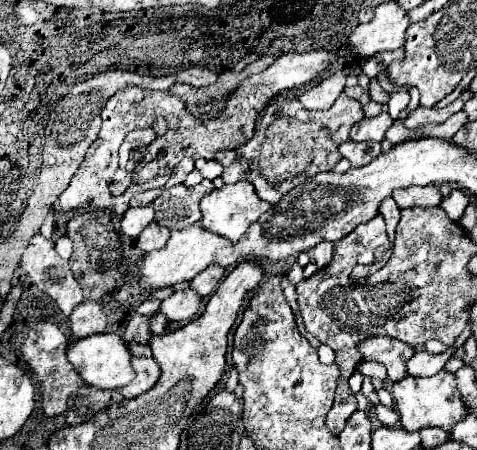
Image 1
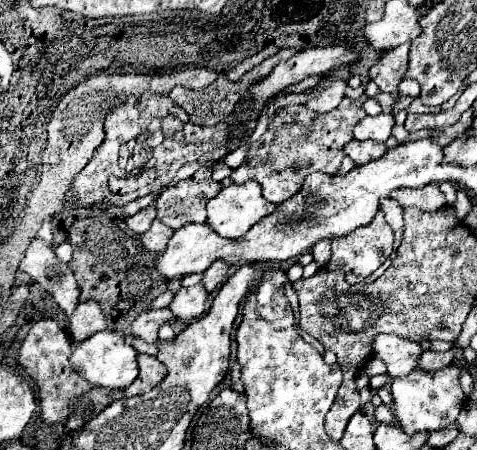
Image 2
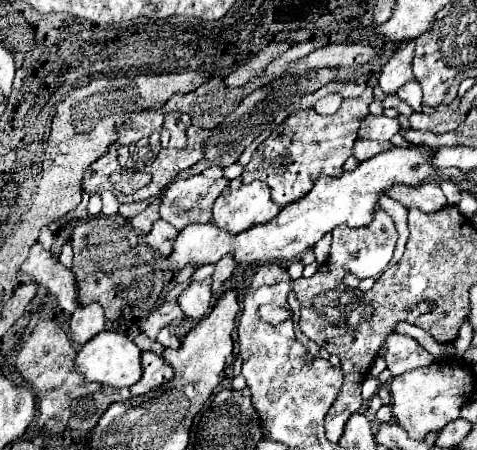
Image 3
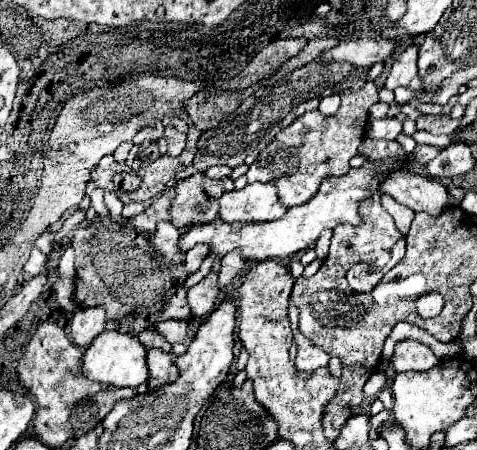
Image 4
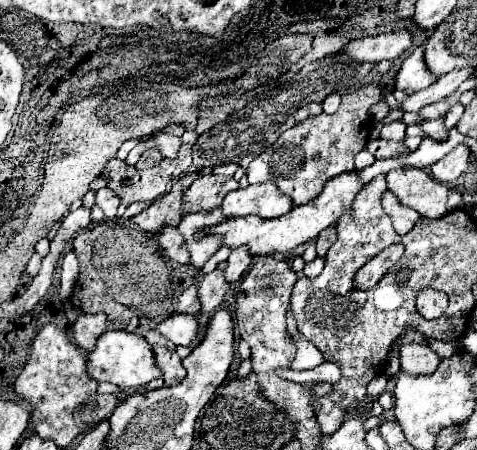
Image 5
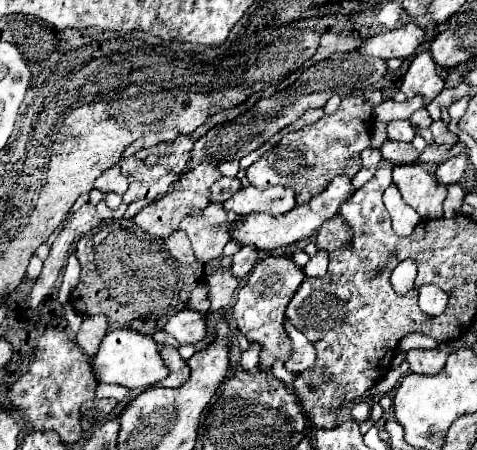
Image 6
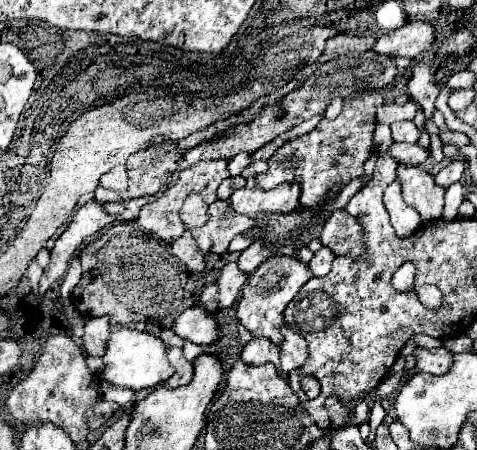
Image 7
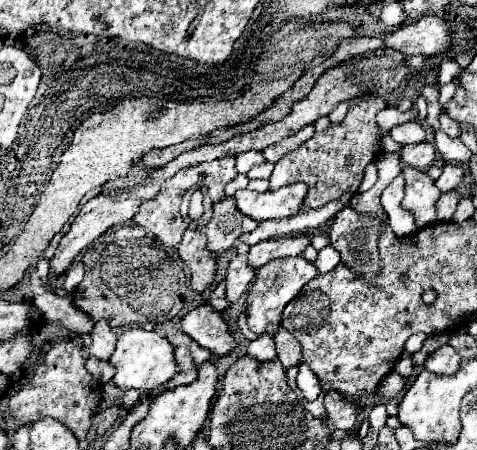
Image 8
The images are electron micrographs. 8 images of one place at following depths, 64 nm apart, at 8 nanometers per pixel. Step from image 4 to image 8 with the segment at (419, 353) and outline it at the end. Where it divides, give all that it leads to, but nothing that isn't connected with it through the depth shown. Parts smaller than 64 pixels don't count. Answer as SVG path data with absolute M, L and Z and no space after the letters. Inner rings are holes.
M442 346L442 348L438 348L436 352L432 352L432 354L428 354L428 358L424 360L424 368L428 368L430 372L436 372L436 374L452 374L452 372L456 372L456 368L460 366L460 356L458 356L458 352L452 348L452 346Z

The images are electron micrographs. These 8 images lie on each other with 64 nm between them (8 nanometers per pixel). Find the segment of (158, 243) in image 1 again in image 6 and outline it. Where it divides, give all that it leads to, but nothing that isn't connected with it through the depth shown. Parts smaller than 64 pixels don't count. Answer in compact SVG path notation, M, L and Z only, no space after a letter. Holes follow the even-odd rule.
M176 230L168 238L164 238L164 246L172 254L172 258L176 258L178 262L184 262L184 264L194 262L194 252L190 248L190 240L182 230Z

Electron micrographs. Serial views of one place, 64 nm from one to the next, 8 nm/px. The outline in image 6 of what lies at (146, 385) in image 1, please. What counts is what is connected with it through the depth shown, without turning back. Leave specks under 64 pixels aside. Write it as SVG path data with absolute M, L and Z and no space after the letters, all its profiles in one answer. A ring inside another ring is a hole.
M162 346L160 348L160 356L168 368L168 378L160 380L158 386L164 386L164 388L178 388L180 384L184 384L190 376L190 368L186 366L186 362L180 358L178 350L172 348L172 346Z

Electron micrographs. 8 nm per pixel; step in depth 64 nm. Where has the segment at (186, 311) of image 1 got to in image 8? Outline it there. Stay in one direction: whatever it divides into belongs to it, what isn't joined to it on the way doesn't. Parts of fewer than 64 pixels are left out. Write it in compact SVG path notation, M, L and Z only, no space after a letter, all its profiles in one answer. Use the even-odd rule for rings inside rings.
M236 256L226 270L226 300L236 302L254 278L254 268L246 266L246 256Z

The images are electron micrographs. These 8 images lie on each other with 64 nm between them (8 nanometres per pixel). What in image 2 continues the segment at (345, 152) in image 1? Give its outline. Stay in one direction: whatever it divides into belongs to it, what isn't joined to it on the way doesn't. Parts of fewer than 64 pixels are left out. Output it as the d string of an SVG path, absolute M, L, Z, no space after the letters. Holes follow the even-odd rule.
M352 140L344 146L344 152L346 156L350 156L356 166L362 166L362 164L368 164L372 160L376 160L378 156L382 156L388 148L380 142L358 142L358 140Z

